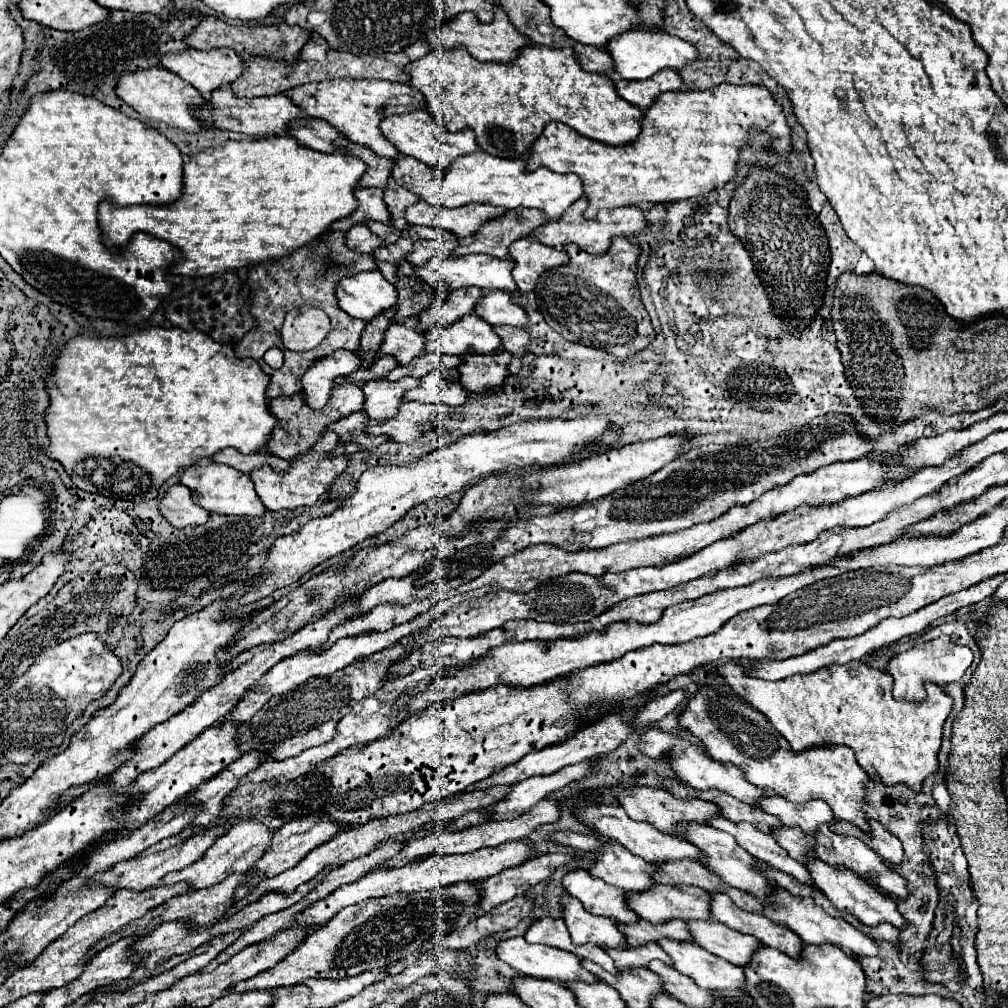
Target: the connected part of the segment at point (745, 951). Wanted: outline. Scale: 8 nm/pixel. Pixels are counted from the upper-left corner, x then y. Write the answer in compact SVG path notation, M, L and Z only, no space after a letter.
M688 920L688 926L690 926L694 942L698 946L702 946L704 950L712 952L714 956L720 956L742 968L752 960L752 956L762 946L758 938L736 932L716 920L712 920L712 922L710 920L704 920L704 922Z

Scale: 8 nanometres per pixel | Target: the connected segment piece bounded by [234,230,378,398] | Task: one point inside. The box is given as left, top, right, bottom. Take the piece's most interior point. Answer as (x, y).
(308, 277)

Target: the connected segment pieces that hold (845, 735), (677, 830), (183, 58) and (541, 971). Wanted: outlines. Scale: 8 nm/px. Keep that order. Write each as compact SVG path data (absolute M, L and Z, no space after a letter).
M734 660L718 664L716 672L726 678L736 694L772 722L794 752L820 746L848 746L868 776L878 776L886 786L906 784L914 792L920 792L924 780L938 772L942 728L954 700L936 684L928 686L928 702L904 702L892 696L894 678L888 672L858 660L776 682L746 676Z
M648 786L626 788L624 792L618 794L618 800L620 800L620 806L626 810L626 814L632 820L650 822L656 830L662 830L664 834L672 834L672 836L682 836L684 834L682 824L708 824L712 818L722 816L720 808L712 802L704 802L700 798L680 800L680 798L672 796L670 792L666 792L662 788L648 788Z
M186 48L180 54L166 54L160 64L190 82L204 98L210 98L222 86L230 86L246 70L244 58L232 48L216 48L210 52Z
M522 936L504 940L504 944L498 946L498 958L502 958L504 962L508 962L514 970L522 972L524 976L532 976L532 978L540 978L540 980L552 980L552 982L586 982L586 984L594 984L600 982L598 976L594 976L592 972L588 972L580 958L572 952L560 950L560 948L550 948L544 944L528 944Z

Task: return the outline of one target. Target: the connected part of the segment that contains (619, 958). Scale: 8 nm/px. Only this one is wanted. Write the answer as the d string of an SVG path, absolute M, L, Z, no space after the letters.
M640 946L640 948L628 948L628 950L606 950L610 958L616 962L618 970L634 970L634 968L646 968L652 960L662 960L664 964L672 966L672 958L658 946Z

